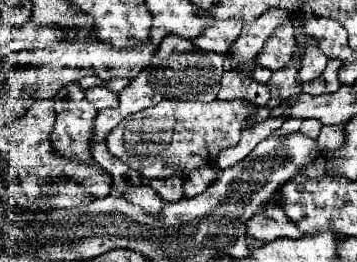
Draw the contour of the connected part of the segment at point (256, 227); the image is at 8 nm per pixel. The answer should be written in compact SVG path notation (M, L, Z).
M267 205L265 213L255 213L247 221L247 235L253 239L259 239L263 243L269 243L279 237L299 237L301 231L293 227L289 217L283 213L279 205Z

